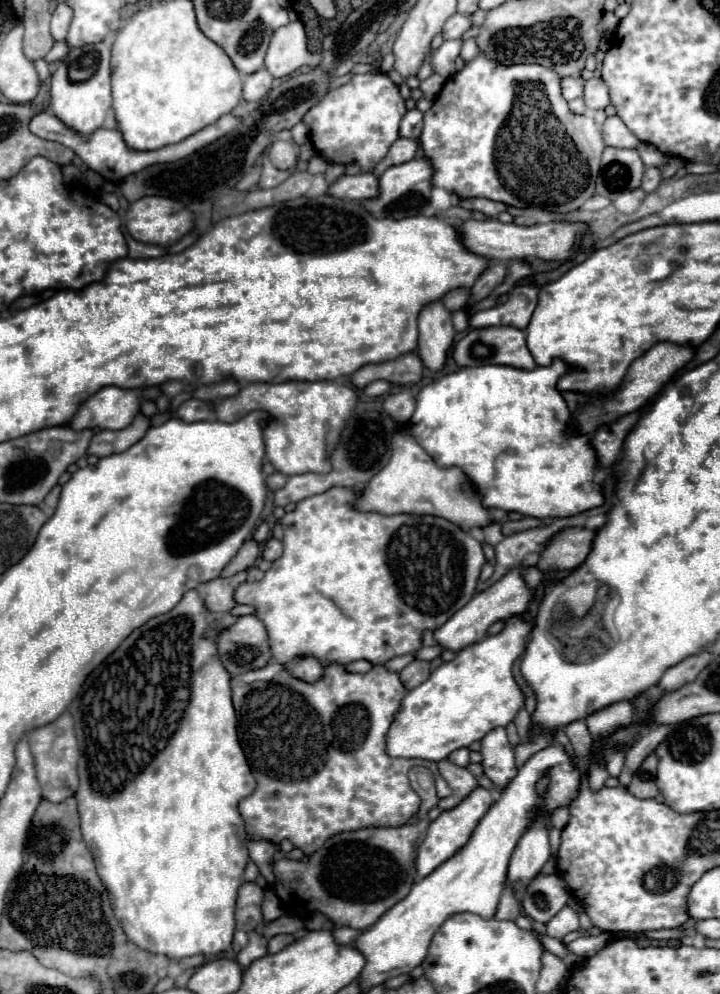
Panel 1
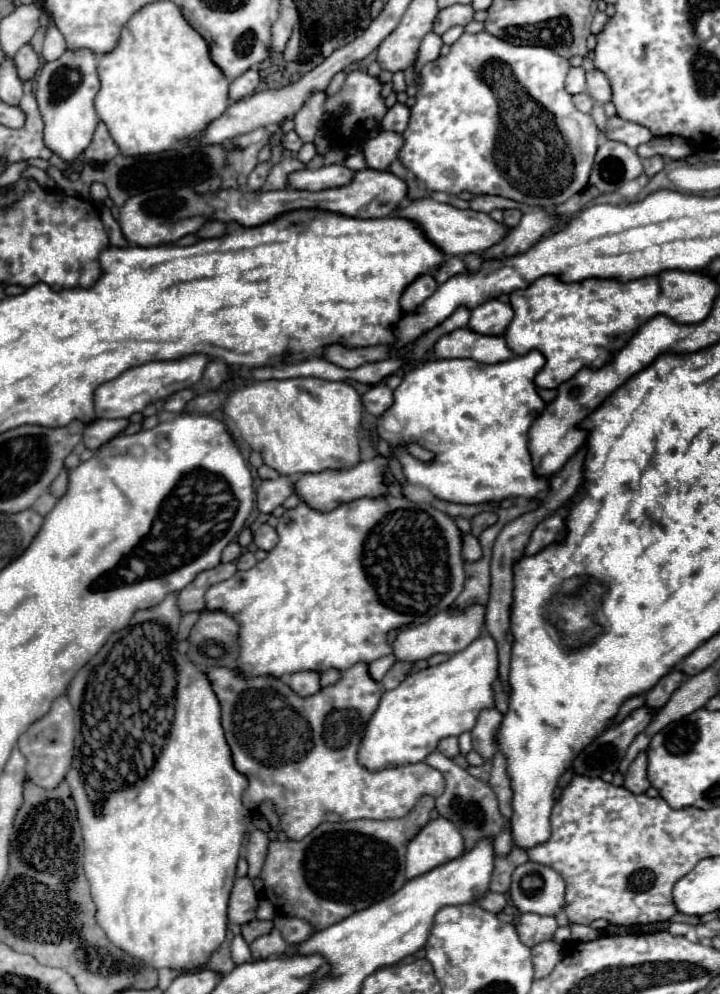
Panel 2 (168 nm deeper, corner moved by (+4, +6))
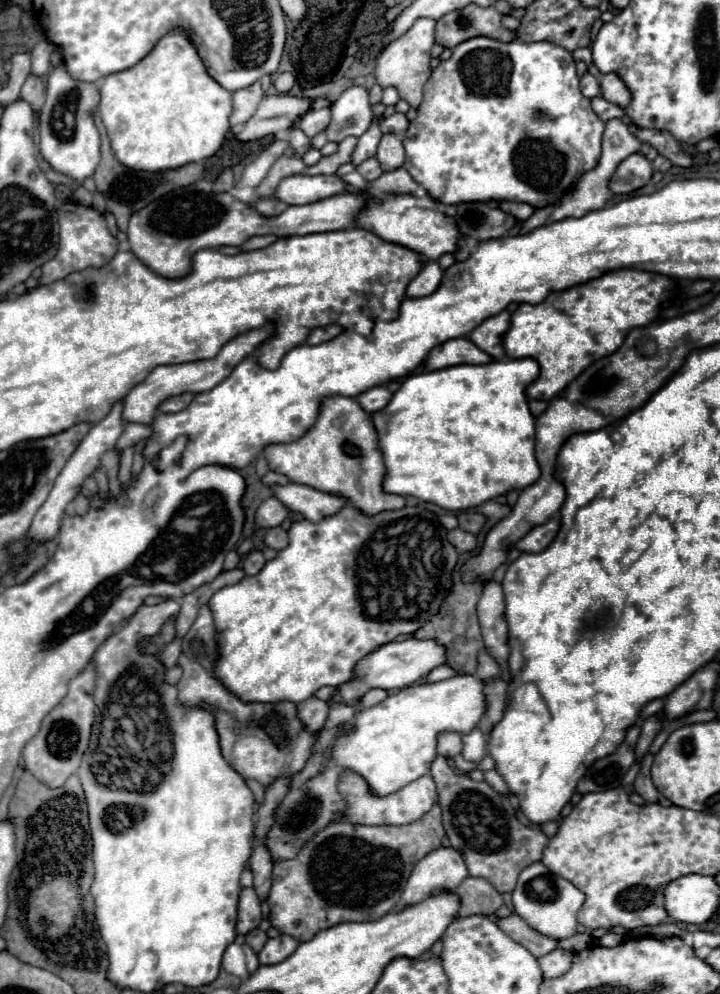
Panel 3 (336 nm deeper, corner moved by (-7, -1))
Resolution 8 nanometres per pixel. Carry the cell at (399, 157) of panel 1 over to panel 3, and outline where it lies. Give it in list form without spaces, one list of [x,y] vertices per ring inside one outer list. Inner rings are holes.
[[[388,133],[382,135],[378,151],[376,151],[376,159],[380,161],[384,171],[394,171],[398,167],[402,167],[404,163],[404,145],[402,145],[402,137]]]

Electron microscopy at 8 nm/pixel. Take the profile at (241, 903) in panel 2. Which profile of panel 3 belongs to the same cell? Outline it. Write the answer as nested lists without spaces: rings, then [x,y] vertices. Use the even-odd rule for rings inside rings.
[[[252,887],[242,889],[240,901],[238,901],[238,923],[236,923],[238,933],[246,935],[248,931],[256,929],[260,921],[262,921],[262,911],[260,911],[260,899],[256,891]]]

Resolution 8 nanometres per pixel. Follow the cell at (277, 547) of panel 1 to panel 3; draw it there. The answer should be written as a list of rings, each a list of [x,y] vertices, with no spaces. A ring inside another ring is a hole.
[[[272,527],[266,531],[266,537],[264,537],[264,543],[276,551],[282,551],[286,545],[288,545],[288,535],[282,527]]]

